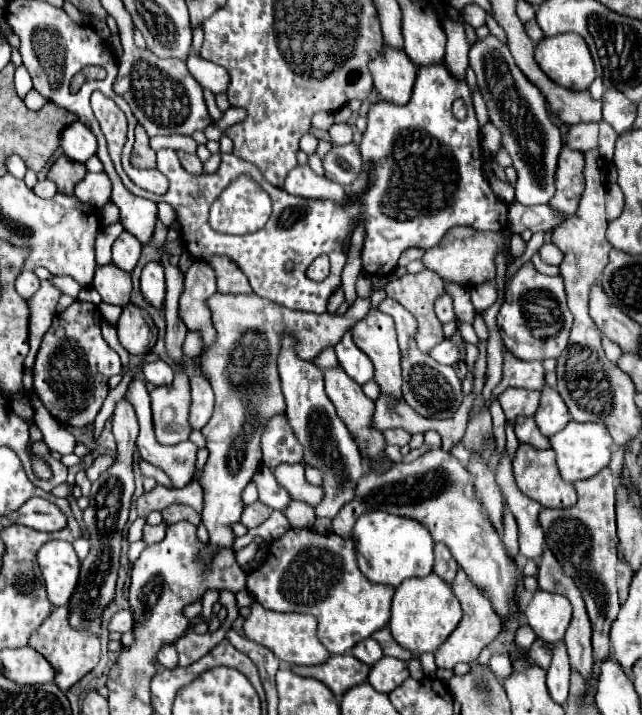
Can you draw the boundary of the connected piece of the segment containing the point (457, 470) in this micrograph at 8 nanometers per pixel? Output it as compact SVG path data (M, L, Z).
M435 448L415 462L393 464L383 474L377 470L369 470L357 482L355 498L345 504L333 518L333 532L351 538L357 518L373 510L421 520L421 524L429 528L433 540L447 544L453 558L467 572L467 576L485 590L503 622L507 620L509 600L517 598L523 592L523 576L515 562L507 556L501 536L481 512L481 502L477 500L473 490L473 476L461 466L455 456L443 452L441 448Z

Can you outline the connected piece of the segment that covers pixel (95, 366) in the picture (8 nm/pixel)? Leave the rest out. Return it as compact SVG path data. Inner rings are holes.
M75 302L63 314L55 316L53 326L43 336L39 354L33 366L33 388L51 416L63 426L87 426L93 424L95 416L99 414L103 400L107 396L107 380L113 374L121 374L121 360L119 354L103 340L101 336L101 312L95 304L89 302Z

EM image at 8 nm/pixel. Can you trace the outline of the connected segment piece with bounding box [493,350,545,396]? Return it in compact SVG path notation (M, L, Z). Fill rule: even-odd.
M509 350L503 352L503 380L493 390L493 396L499 396L507 388L525 388L541 390L545 386L545 370L541 362L525 362L515 358Z

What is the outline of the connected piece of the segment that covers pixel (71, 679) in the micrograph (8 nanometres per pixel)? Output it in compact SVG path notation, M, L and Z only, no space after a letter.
M55 608L45 622L37 628L37 632L31 634L29 646L35 648L39 654L47 658L47 662L55 668L55 682L61 690L69 690L73 684L77 684L89 670L93 670L99 662L101 646L99 638L89 630L75 630L69 624L69 608Z

